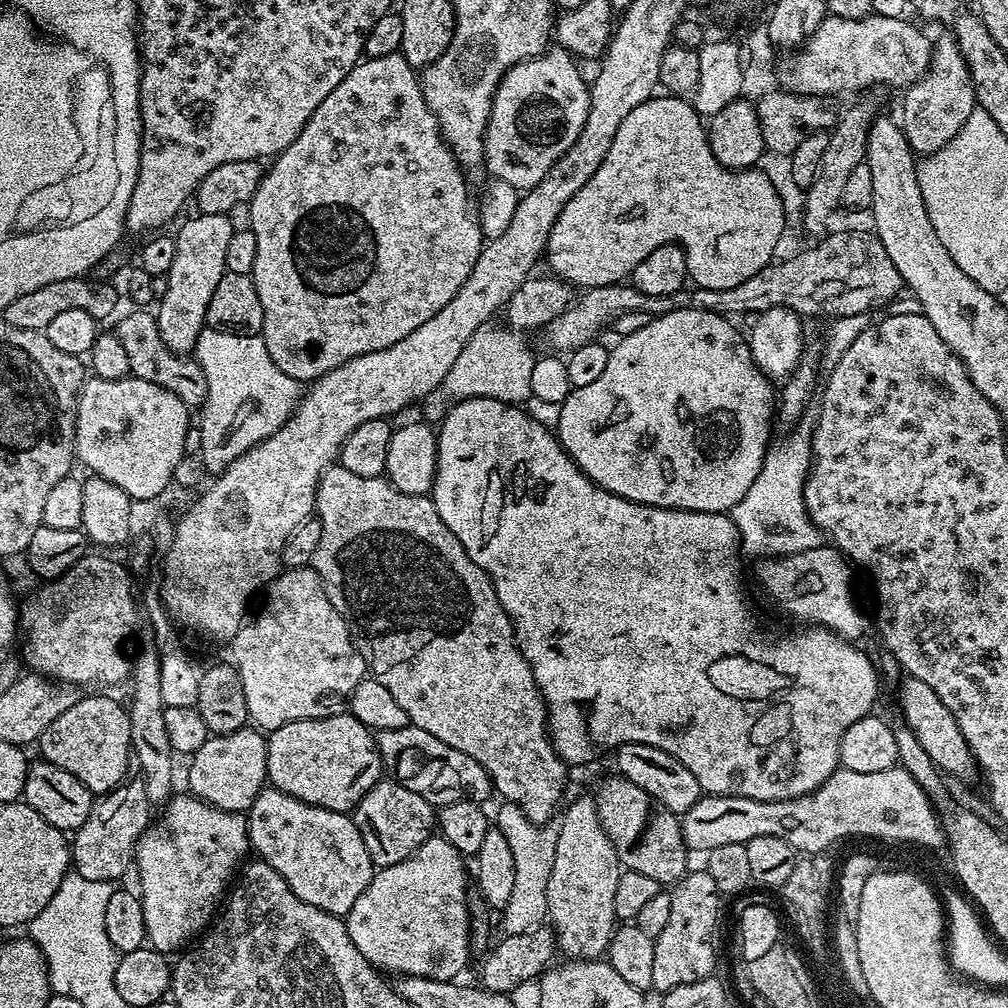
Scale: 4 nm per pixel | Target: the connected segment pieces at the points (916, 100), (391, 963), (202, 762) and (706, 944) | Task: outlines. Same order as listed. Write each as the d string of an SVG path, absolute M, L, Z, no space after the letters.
M945 34L935 41L932 49L932 63L920 80L903 89L904 105L900 108L899 123L904 129L904 137L913 153L931 154L944 148L977 108L975 86L972 84L968 64L960 53L956 41Z
M433 834L428 837L426 843L418 846L418 850L414 850L414 854L410 854L410 858L406 858L394 866L379 869L373 875L370 886L366 886L366 890L362 890L362 894L358 894L358 902L354 902L354 906L350 906L346 917L348 933L354 946L358 946L358 954L362 954L362 958L369 960L373 968L384 974L396 972L395 974L400 976L425 976L435 980L456 980L459 972L467 966L468 952L470 953L470 899L468 900L468 888L464 885L464 864L466 864L465 857L461 856L458 850L454 850L454 846L450 846L450 842L446 842L444 837L439 834Z
M245 726L221 736L209 735L197 752L192 753L188 768L188 784L191 795L198 800L213 804L227 812L247 813L254 798L258 798L261 788L268 778L268 741L263 731Z
M707 870L689 871L677 880L671 889L670 918L654 939L654 978L652 988L663 994L674 990L674 986L686 986L686 982L709 979L716 968L716 931L720 924L722 897L714 878Z

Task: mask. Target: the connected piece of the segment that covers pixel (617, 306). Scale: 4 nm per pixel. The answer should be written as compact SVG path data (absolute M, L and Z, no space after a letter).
M621 282L608 284L606 287L590 288L583 291L569 306L569 308L554 317L542 330L544 340L548 347L554 352L569 352L578 346L591 343L600 328L606 327L622 313L630 311L648 311L655 313L656 306L661 305L662 300L658 297L649 297L642 294L631 284Z

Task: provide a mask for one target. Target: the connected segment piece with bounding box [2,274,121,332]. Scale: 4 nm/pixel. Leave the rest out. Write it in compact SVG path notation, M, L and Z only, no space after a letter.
M81 274L74 278L50 282L38 290L30 290L30 294L21 294L19 298L14 298L14 302L10 302L10 306L2 309L2 319L18 330L38 332L50 326L50 321L66 310L82 310L85 314L90 314L90 318L94 318L97 322L104 322L107 316L115 317L121 296L118 288L116 293L114 285L107 284L104 280L88 279L92 278Z

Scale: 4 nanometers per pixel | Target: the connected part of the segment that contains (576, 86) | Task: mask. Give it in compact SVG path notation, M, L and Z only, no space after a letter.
M559 46L549 47L541 56L529 60L521 60L505 72L492 96L492 109L488 125L484 131L484 168L492 171L497 180L508 182L519 190L534 187L542 178L546 178L548 167L582 134L582 126L586 126L588 113L589 81L584 81L582 73L576 69L577 61L571 52Z

